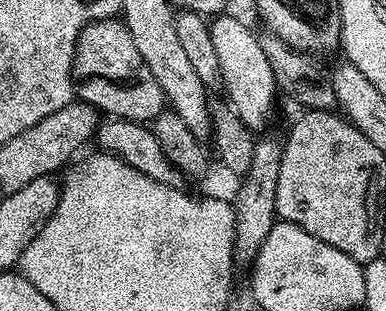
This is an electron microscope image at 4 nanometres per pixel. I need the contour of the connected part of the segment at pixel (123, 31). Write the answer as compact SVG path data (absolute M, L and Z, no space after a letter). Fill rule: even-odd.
M121 18L98 19L95 23L90 23L84 27L78 35L77 45L74 46L74 61L78 65L86 62L88 66L102 71L104 78L118 83L115 85L114 91L90 91L87 95L84 95L85 102L91 103L99 112L105 113L107 116L115 119L131 119L133 123L149 124L167 106L166 94L160 89L156 77L152 77L152 73L143 68L140 49L136 49L136 41L132 41L125 22ZM133 79L139 79L142 82L142 91L126 91L126 87L122 83L130 83Z

